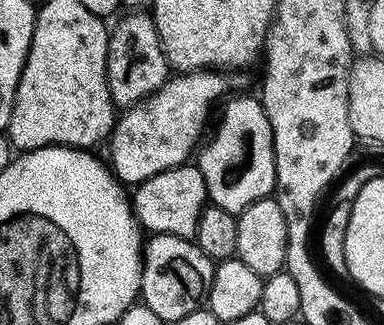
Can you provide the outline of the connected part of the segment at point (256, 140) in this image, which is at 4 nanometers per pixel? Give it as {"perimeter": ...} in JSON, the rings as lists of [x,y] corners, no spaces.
{"perimeter":[[[258,95],[234,96],[224,106],[223,117],[215,133],[214,128],[210,133],[211,141],[209,136],[198,149],[197,166],[205,178],[208,201],[221,206],[221,210],[238,214],[253,206],[253,202],[266,200],[274,193],[277,166],[273,150],[273,126],[269,126],[262,99]]]}

